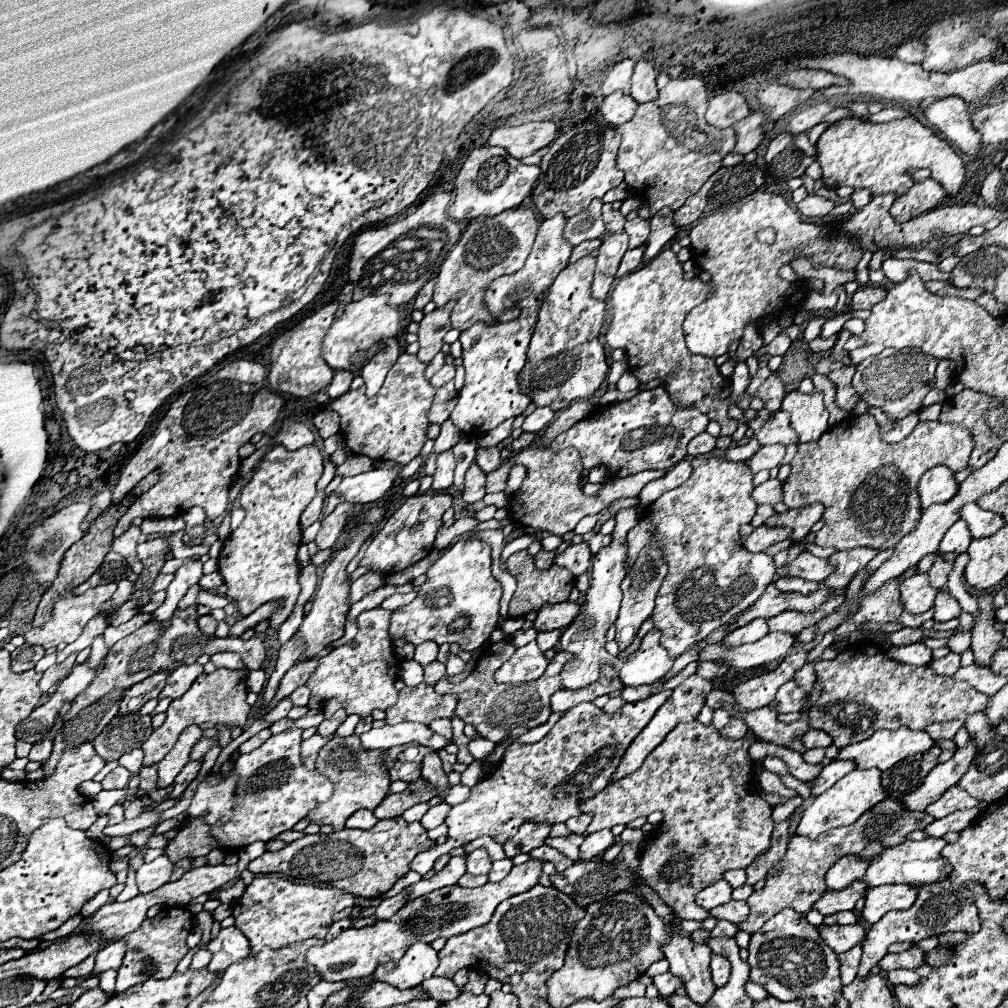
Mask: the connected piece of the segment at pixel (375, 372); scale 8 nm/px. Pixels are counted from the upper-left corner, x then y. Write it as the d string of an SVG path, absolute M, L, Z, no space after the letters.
M387 339L385 341L385 349L381 349L363 369L361 369L361 377L365 381L365 387L367 387L367 397L373 397L383 381L385 381L385 375L389 373L389 369L395 365L397 357L401 355L401 349L397 345L397 339Z

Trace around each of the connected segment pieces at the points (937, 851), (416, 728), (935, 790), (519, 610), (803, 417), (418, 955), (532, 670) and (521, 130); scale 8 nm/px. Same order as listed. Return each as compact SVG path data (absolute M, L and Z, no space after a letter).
M927 837L921 841L903 841L897 847L885 849L881 855L877 855L871 863L869 869L863 877L863 881L867 881L869 887L877 887L877 885L885 885L885 883L907 883L907 885L931 885L935 881L945 879L951 873L951 863L947 865L941 857L941 849L945 847L945 839L935 839L935 837Z
M397 723L397 725L383 725L379 729L371 729L363 735L359 735L361 739L361 747L363 749L389 749L395 745L409 745L409 743L419 743L419 745L427 745L435 751L443 749L447 743L447 739L443 739L441 735L433 733L427 725L421 723Z
M969 741L969 745L967 745L965 749L957 749L955 755L953 755L947 763L937 765L937 767L925 777L923 785L921 785L917 791L909 793L909 795L903 799L903 803L905 803L911 811L915 811L915 809L921 809L921 811L923 811L927 805L935 803L951 785L955 785L955 783L963 777L963 773L967 771L973 755L975 755L975 745L973 745L973 741Z
M519 551L519 553L511 555L505 565L507 565L509 573L517 579L517 591L513 593L513 599L509 603L509 617L525 617L531 611L539 611L541 605L545 605L545 603L567 601L569 593L571 593L571 589L575 585L575 577L567 569L563 569L563 567L559 567L555 563L545 571L537 569L533 557L527 551Z
M791 391L785 395L781 403L781 411L789 413L791 427L799 437L799 443L811 443L819 439L827 429L827 409L823 405L823 395L803 395L799 391Z
M413 943L407 955L397 963L381 963L375 969L375 979L385 981L397 989L421 985L437 969L437 951L427 943Z
M535 641L519 647L515 655L495 671L497 683L525 683L539 679L547 669L547 659Z
M551 119L531 121L519 127L499 127L491 133L489 145L499 145L507 149L509 155L515 155L515 159L523 159L547 147L557 137L557 131L559 125Z

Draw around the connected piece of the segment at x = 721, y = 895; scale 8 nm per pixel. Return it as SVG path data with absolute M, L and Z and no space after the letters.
M719 879L717 883L705 887L699 895L697 895L697 903L711 911L713 907L717 905L723 905L723 903L729 903L731 901L731 885L725 881L725 879Z

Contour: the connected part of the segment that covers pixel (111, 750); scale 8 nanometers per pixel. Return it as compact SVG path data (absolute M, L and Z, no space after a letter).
M117 715L93 741L95 751L103 757L103 761L117 761L127 751L141 747L147 737L153 733L151 717L145 715Z

